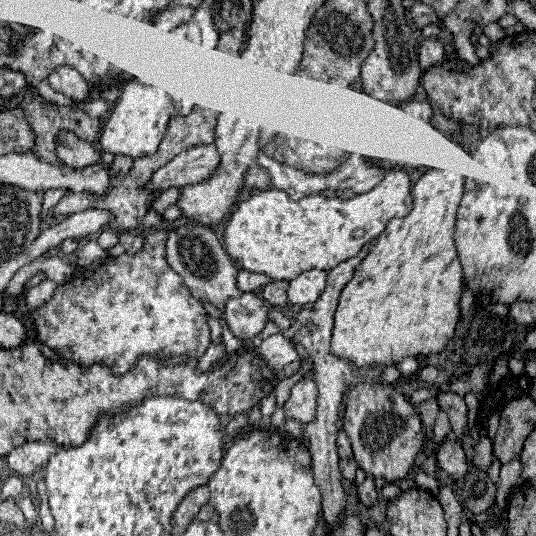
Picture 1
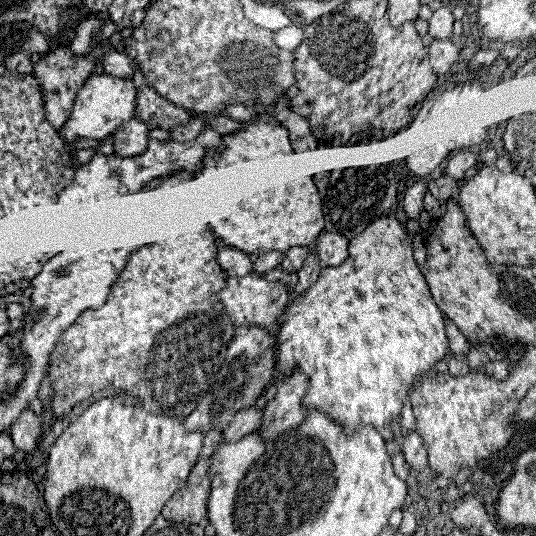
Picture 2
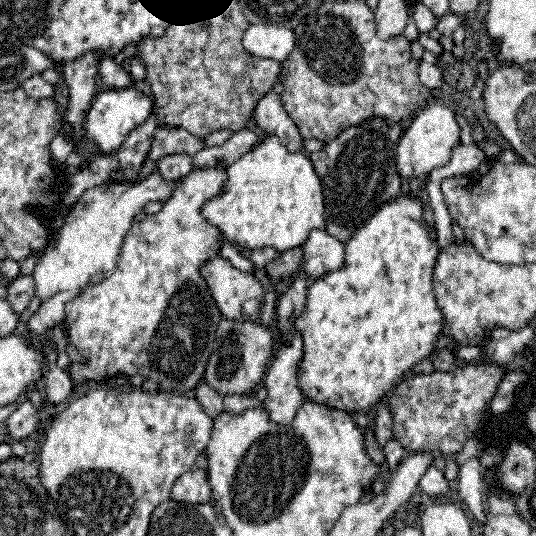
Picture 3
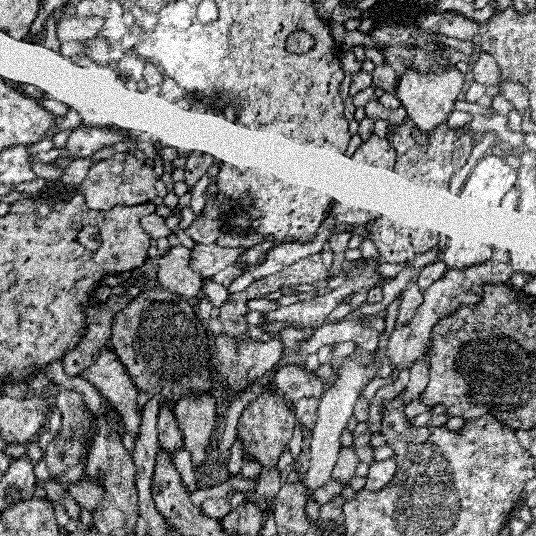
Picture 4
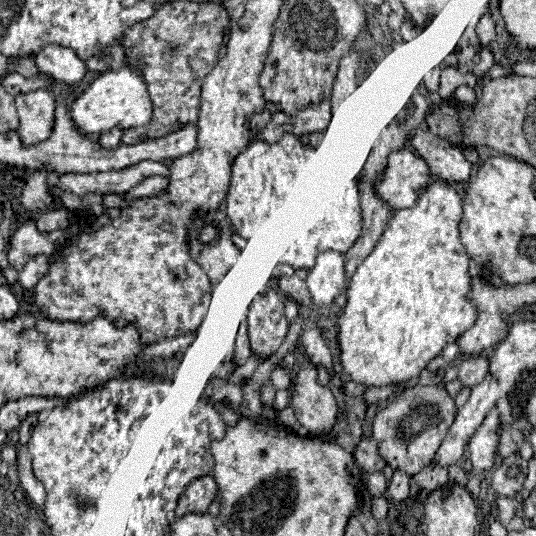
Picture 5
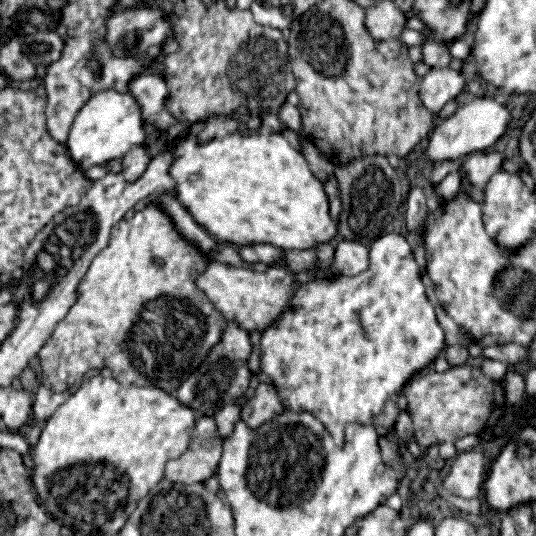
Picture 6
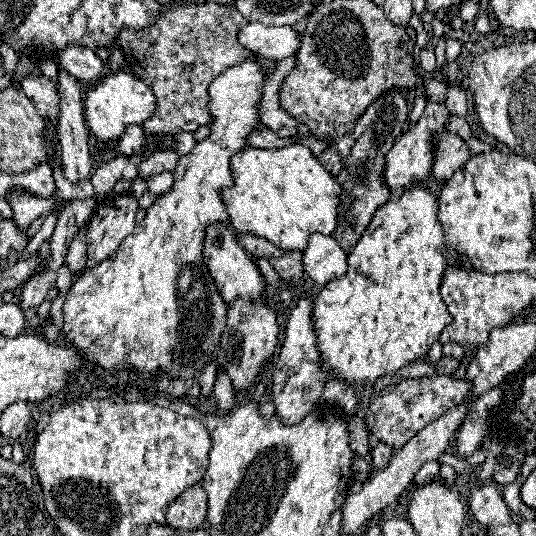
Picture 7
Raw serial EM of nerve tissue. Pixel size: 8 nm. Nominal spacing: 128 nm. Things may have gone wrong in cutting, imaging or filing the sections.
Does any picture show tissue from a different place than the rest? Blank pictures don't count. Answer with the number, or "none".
4

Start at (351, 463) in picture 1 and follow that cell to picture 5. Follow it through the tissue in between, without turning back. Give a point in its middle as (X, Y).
(377, 485)

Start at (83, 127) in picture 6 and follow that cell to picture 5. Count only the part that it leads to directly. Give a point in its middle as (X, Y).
(118, 101)

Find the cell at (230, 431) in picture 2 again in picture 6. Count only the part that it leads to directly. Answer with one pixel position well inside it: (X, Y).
(226, 420)

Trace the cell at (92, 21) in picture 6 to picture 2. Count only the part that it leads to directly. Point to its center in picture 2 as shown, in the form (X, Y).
(61, 73)

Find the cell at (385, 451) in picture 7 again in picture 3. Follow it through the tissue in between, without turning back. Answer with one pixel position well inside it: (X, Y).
(395, 451)

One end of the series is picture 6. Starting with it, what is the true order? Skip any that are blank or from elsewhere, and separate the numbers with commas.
6, 2, 3, 7, 5, 1

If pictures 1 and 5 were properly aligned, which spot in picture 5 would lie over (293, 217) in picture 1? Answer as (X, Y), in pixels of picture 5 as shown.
(283, 165)

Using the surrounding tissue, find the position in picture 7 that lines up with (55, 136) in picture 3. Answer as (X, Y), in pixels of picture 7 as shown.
(59, 142)

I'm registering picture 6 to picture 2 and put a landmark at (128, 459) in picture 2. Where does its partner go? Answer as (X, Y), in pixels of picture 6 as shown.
(128, 426)

